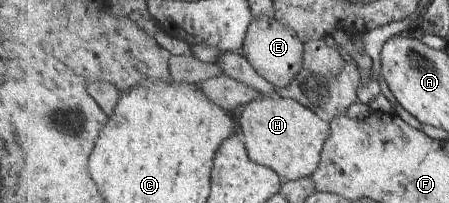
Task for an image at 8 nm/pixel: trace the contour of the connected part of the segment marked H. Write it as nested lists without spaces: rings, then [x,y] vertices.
[[[266,95],[245,105],[239,119],[250,159],[277,171],[284,181],[312,176],[318,169],[331,124],[303,103],[280,95]]]

